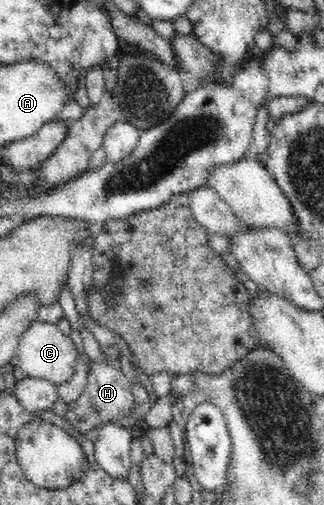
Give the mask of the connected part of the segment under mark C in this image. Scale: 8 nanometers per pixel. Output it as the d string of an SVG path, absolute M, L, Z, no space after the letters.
M34 321L26 334L22 334L17 348L19 370L26 377L44 379L57 385L70 380L76 364L76 346L71 338L62 333L56 323Z

